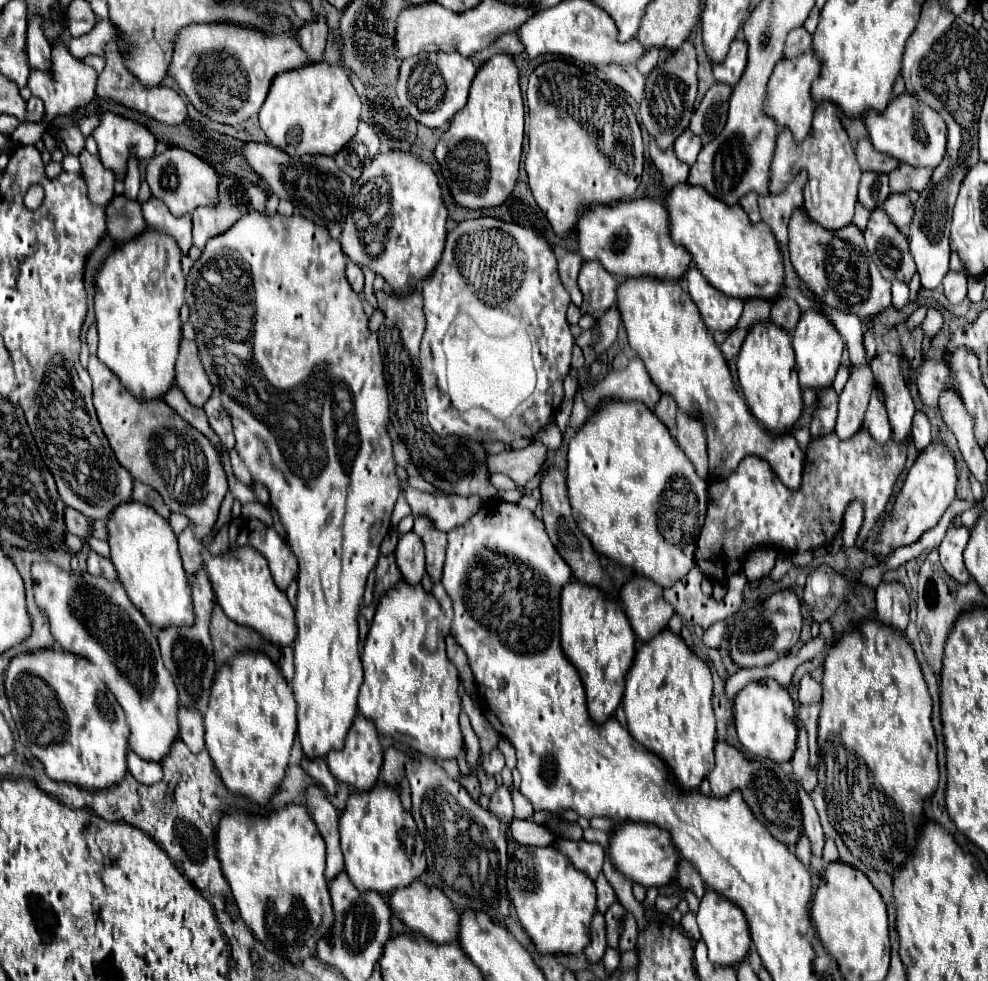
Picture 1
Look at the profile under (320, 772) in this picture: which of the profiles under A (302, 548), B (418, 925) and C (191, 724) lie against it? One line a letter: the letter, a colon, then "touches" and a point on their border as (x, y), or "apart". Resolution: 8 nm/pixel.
A: touches (313, 758)
B: apart
C: apart

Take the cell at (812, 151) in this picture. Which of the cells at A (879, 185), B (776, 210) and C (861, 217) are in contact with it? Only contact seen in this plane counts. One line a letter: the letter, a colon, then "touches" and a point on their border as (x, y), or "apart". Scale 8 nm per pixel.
A: touches (857, 187)
B: touches (790, 182)
C: touches (853, 213)

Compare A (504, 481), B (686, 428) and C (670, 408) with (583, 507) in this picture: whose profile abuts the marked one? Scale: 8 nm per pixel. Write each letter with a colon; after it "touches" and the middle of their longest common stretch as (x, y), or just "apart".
A: apart
B: touches (688, 458)
C: touches (662, 422)

